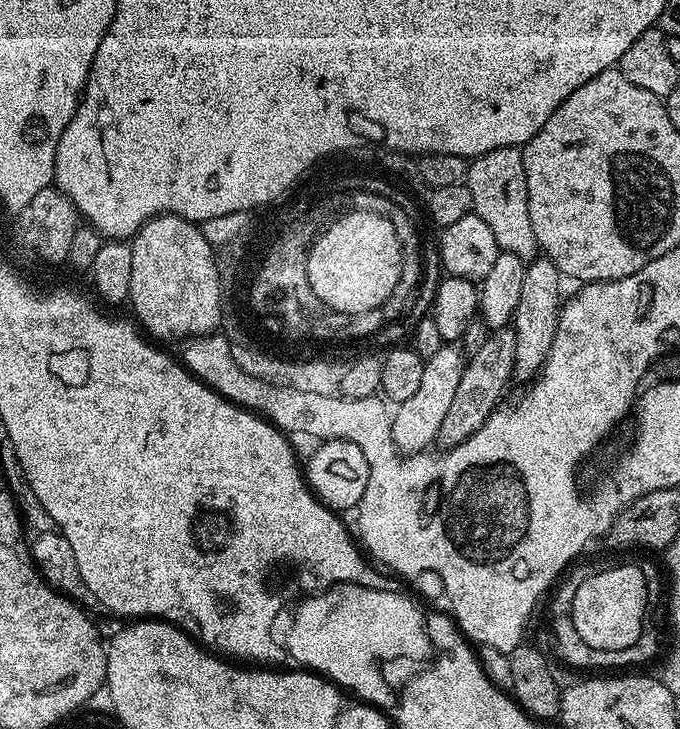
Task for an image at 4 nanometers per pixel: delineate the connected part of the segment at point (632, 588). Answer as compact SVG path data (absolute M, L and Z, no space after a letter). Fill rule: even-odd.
M632 564L604 568L586 577L572 596L570 615L575 639L594 650L626 650L626 646L634 646L646 631L644 611L647 608L648 584L644 581L642 569Z

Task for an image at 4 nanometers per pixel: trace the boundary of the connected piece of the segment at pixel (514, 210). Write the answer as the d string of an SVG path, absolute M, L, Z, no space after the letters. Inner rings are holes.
M519 147L499 148L475 157L469 163L466 183L472 199L472 212L490 226L501 252L518 254L525 262L531 261L537 255L538 245L530 222L523 151Z

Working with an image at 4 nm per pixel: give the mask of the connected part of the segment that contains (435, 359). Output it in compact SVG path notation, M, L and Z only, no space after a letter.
M444 342L433 357L425 359L422 383L418 386L418 391L411 398L406 398L406 402L399 404L392 416L391 443L397 453L415 454L425 451L429 447L428 443L431 440L433 443L439 437L442 422L450 411L450 401L458 390L458 382L462 382L465 365L464 353L452 342Z

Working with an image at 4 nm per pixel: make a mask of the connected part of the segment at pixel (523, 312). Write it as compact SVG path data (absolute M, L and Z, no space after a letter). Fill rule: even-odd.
M536 258L524 269L522 298L518 298L516 313L512 315L511 327L516 333L514 348L514 376L518 381L531 382L540 374L548 355L552 353L556 331L560 325L560 271L547 258Z

